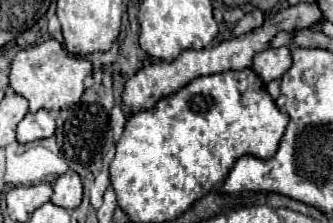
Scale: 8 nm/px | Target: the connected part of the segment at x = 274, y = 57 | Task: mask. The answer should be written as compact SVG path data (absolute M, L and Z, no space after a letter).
M287 46L267 48L253 58L251 68L261 76L265 84L269 84L271 80L281 78L291 68L291 50Z

